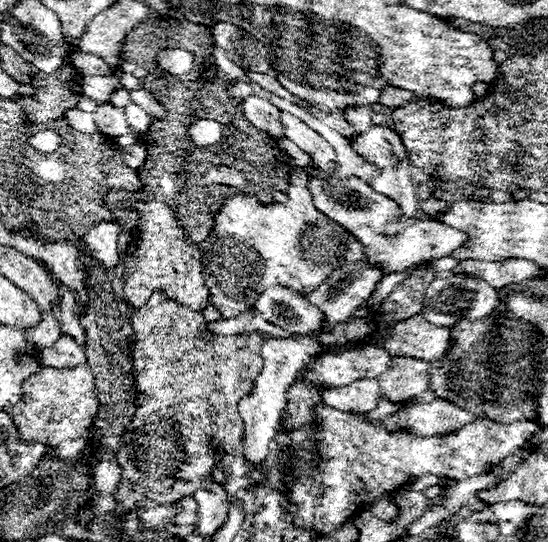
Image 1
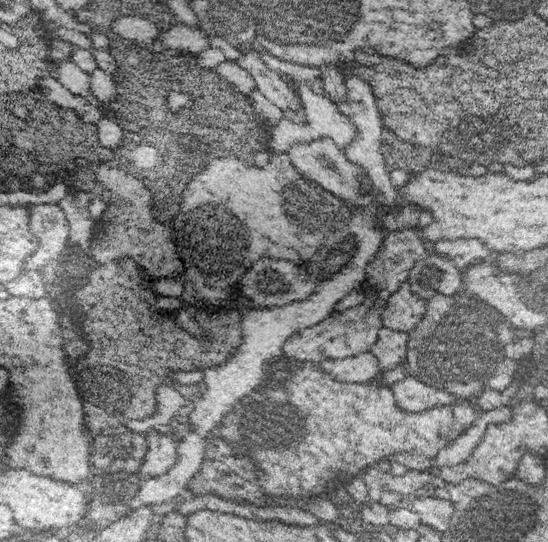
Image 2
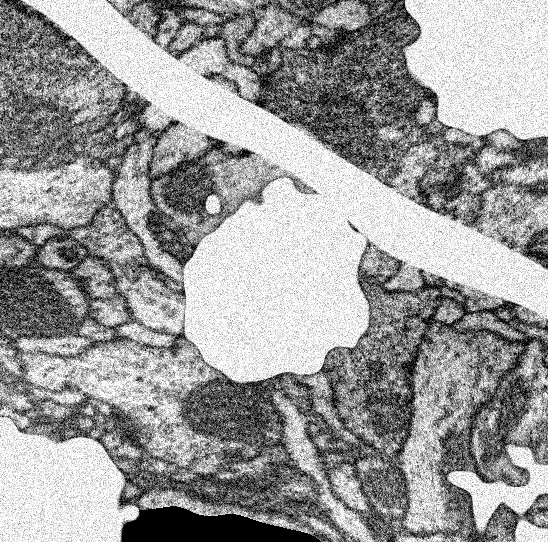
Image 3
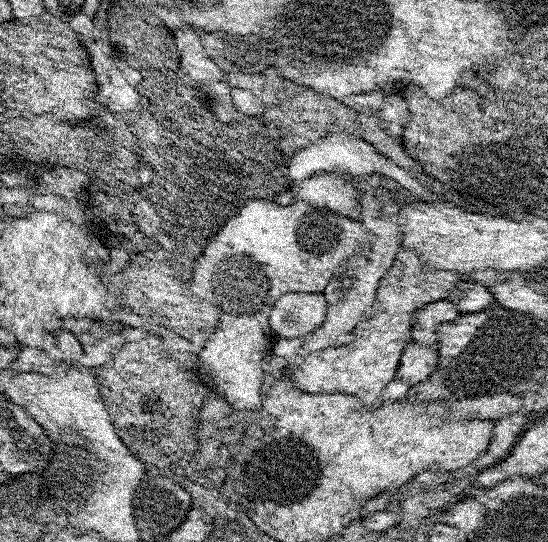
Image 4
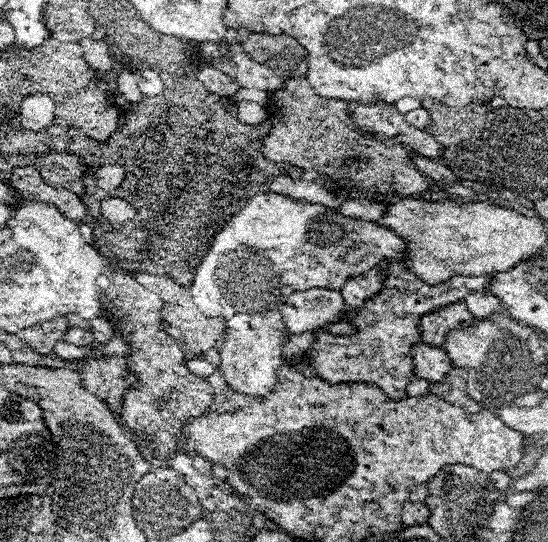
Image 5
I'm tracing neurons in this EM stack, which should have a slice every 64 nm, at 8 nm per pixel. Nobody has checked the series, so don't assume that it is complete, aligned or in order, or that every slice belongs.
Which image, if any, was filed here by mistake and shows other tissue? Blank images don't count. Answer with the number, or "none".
none

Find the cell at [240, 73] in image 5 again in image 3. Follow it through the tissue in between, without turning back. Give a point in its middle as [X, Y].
[277, 22]

